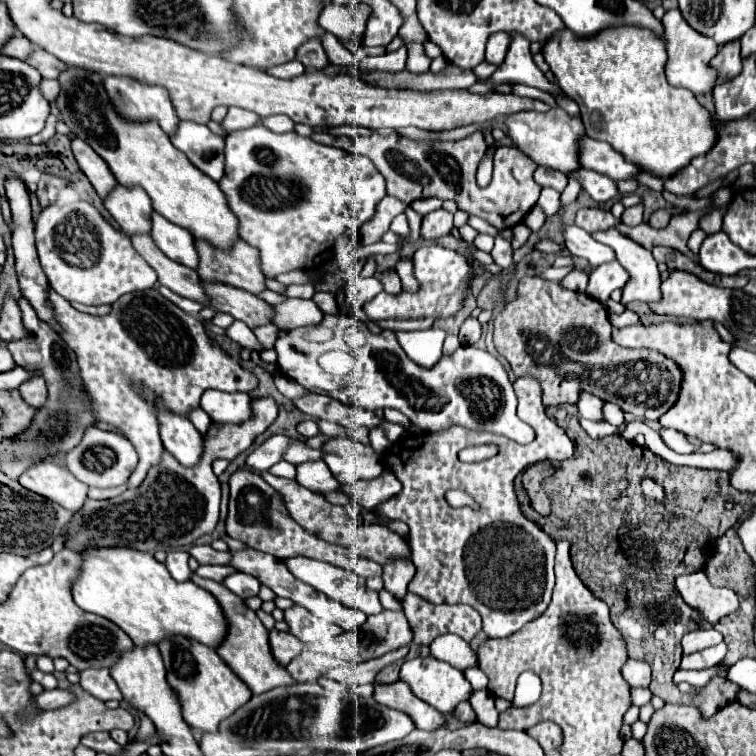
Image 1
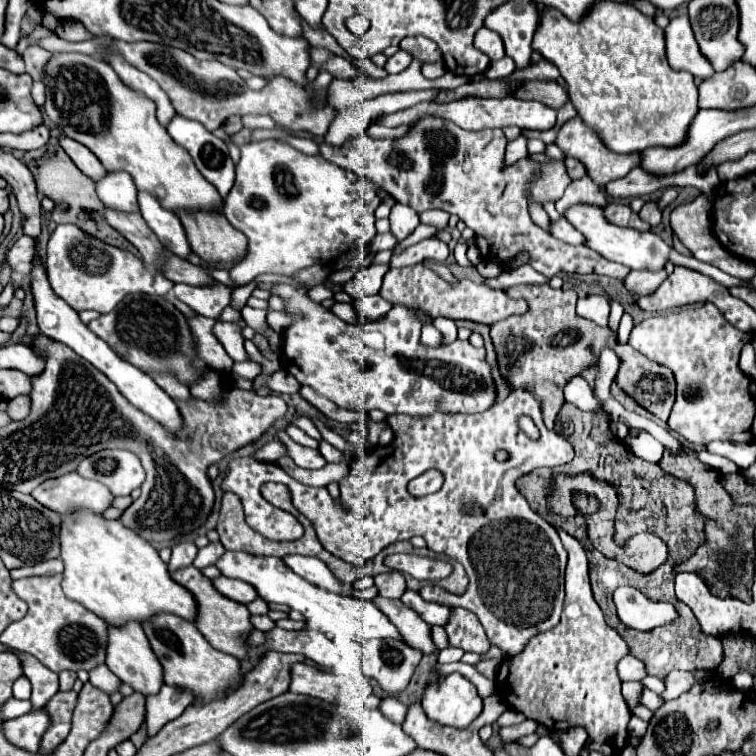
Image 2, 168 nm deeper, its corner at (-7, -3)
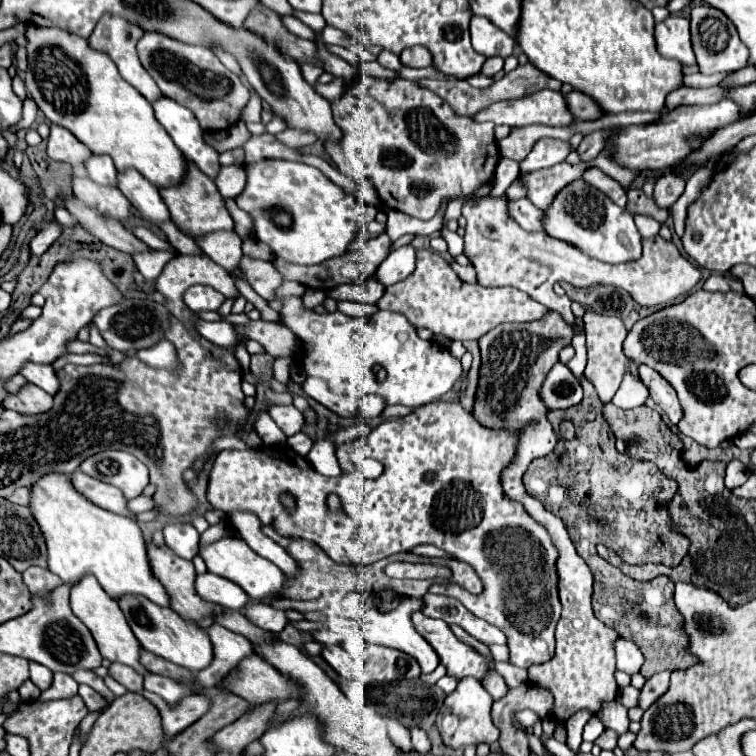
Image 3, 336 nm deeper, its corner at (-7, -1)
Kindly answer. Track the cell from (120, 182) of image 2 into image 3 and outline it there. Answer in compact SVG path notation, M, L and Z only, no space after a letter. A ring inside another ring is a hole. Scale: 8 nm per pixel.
M91 155L85 163L83 163L87 175L99 183L99 185L111 185L115 187L115 181L117 181L117 169L115 169L115 163L111 161L111 157L105 157L105 155Z

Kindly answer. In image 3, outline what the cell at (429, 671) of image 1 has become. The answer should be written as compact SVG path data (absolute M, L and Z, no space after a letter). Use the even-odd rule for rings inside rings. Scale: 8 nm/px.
M467 677L467 681L459 681L457 689L451 695L447 695L437 715L437 729L441 733L443 743L453 749L465 749L467 745L479 745L479 743L491 745L493 741L497 741L499 729L491 721L491 705L493 699L479 681L475 681L473 677Z

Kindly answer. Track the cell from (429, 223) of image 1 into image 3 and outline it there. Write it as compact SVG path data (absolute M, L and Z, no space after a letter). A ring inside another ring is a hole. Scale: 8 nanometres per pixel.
M403 245L395 249L377 269L377 283L389 287L403 281L415 269L415 249L411 245Z

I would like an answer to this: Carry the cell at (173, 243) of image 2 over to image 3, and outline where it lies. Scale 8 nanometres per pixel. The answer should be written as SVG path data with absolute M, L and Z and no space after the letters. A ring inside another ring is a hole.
M125 169L117 175L117 189L139 209L139 213L151 223L169 221L169 209L163 205L159 189L149 183L137 169Z

